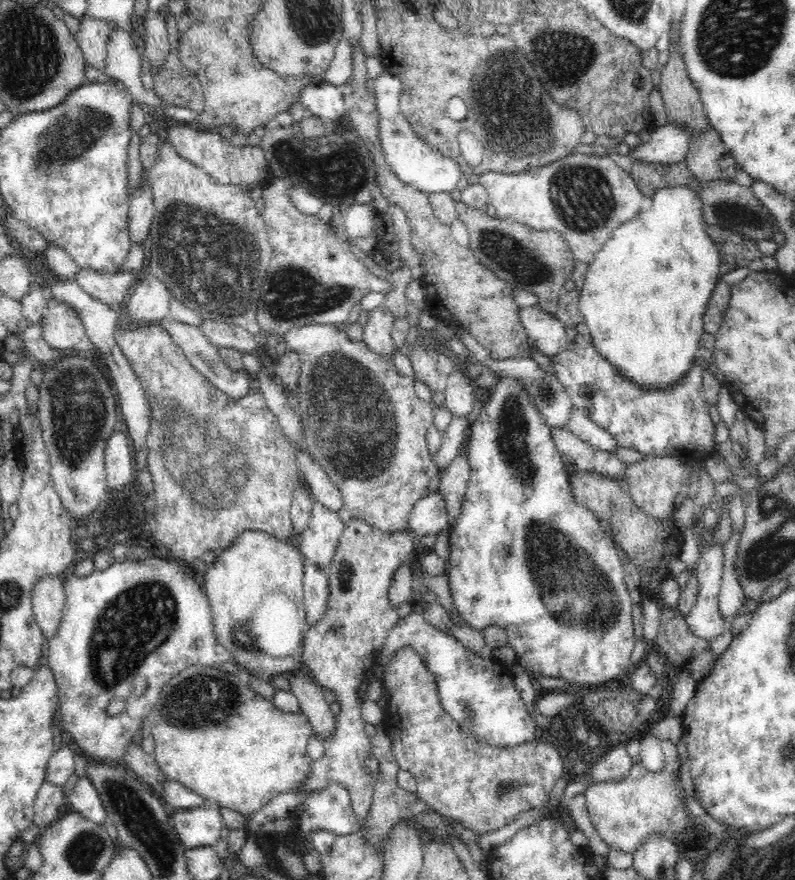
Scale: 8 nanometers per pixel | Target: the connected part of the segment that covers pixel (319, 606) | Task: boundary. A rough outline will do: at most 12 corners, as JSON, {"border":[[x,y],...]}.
{"border":[[305,561],[305,617],[323,616],[329,577],[320,566]]}

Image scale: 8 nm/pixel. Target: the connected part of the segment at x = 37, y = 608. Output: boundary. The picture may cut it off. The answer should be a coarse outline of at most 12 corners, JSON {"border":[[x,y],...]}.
{"border":[[62,576],[32,588],[33,615],[48,643],[65,607]]}

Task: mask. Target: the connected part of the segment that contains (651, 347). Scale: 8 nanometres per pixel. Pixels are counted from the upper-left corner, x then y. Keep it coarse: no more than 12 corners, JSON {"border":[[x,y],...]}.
{"border":[[660,188],[589,264],[589,338],[644,392],[694,366],[720,251]]}

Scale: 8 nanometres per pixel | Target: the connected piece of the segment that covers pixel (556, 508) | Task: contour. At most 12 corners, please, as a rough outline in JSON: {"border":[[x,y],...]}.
{"border":[[514,375],[468,430],[454,611],[596,687],[636,644],[618,548]]}

